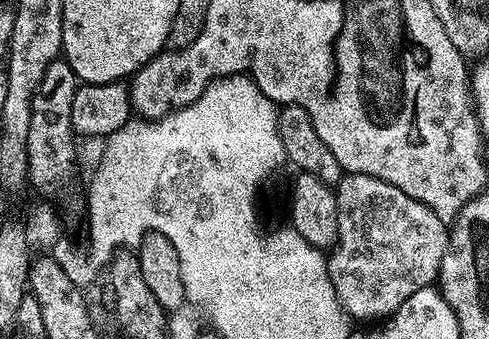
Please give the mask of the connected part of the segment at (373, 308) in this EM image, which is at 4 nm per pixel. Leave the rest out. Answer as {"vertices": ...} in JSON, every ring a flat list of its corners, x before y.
{"vertices":[[348,172,334,185,337,198,337,238,327,256,333,290,352,321,375,322,391,316,409,294,438,281,439,267,449,247,449,228,429,206,401,194,397,186,369,174]]}

